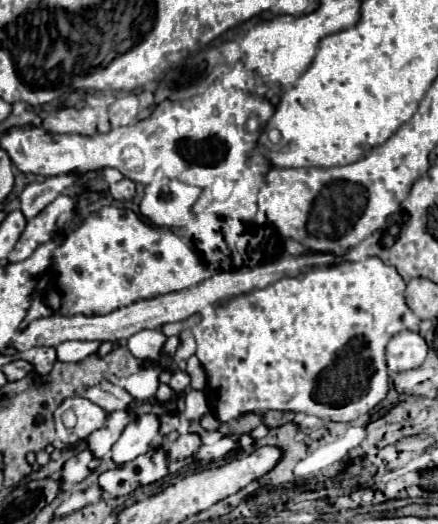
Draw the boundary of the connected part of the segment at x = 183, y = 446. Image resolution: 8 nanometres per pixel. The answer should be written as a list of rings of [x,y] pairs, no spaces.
[[[187,433],[187,435],[179,435],[177,441],[173,445],[167,447],[167,455],[169,459],[183,459],[183,457],[191,457],[195,455],[199,447],[199,437],[195,437],[193,433]]]

